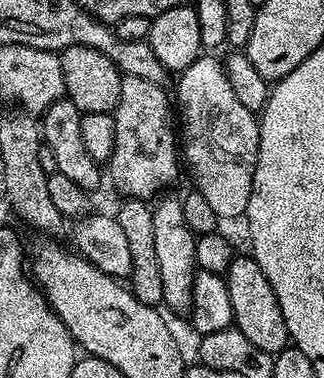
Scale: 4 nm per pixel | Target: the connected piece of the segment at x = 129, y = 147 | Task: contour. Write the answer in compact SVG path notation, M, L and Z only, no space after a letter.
M123 76L120 87L120 103L114 110L116 123L116 143L112 147L112 155L108 162L108 177L114 180L114 185L126 199L157 198L178 177L180 169L180 137L176 132L176 113L172 101L166 98L167 90L161 85L145 81L139 77Z

